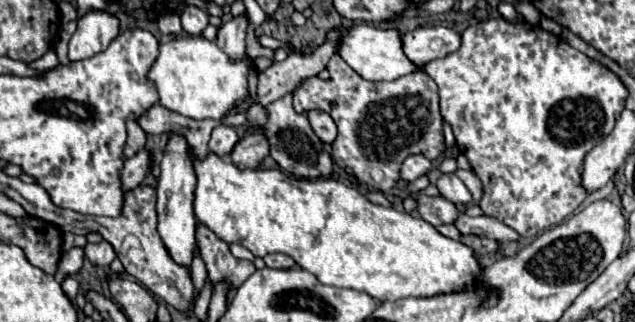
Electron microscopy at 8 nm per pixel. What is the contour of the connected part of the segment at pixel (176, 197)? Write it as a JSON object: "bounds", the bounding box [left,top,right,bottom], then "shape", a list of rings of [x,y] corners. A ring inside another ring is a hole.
{"bounds":[158,133,196,265],"shape":[[[170,133],[164,149],[164,157],[160,161],[160,177],[158,177],[158,233],[170,251],[172,259],[180,265],[190,265],[194,253],[194,231],[196,231],[196,215],[192,211],[194,203],[194,189],[196,189],[196,175],[192,163],[192,149],[188,141],[178,135]]]}

